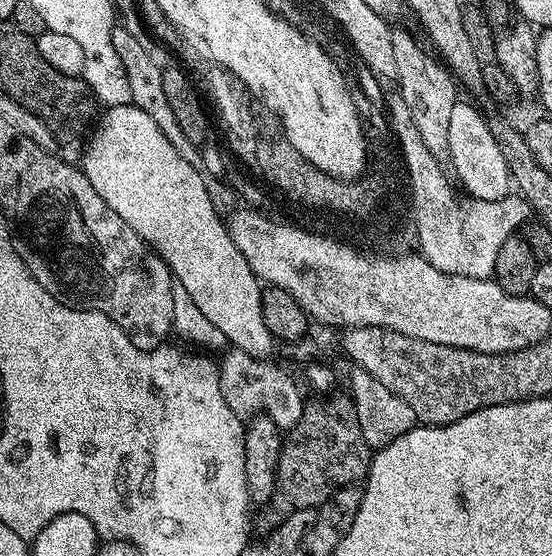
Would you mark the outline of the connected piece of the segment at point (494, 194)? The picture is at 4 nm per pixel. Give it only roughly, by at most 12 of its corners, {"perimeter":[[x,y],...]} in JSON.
{"perimeter":[[456,100],[451,157],[476,201],[512,192],[511,167],[475,105]]}

